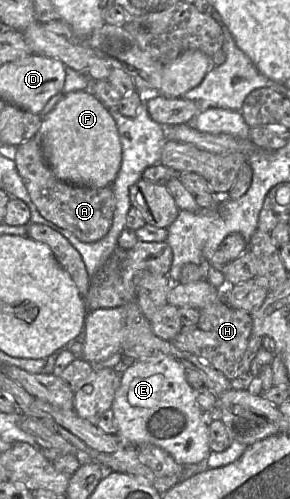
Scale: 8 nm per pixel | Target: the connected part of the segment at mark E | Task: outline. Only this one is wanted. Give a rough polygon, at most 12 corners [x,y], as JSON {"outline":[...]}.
{"outline":[[123,359],[118,436],[181,465],[206,461],[209,425],[185,366]]}

